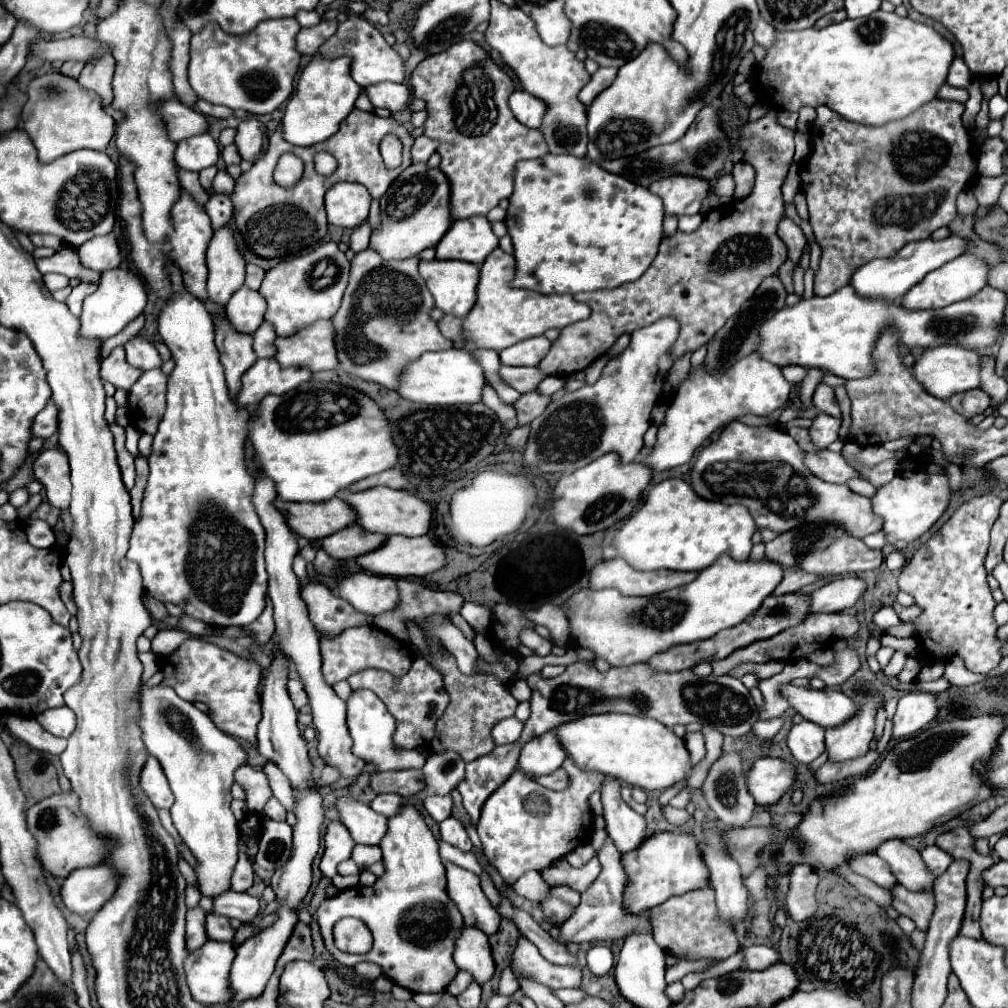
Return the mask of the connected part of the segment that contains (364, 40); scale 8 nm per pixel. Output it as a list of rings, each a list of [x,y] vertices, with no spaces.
[[[349,16],[343,24],[339,24],[337,32],[323,44],[323,48],[319,48],[319,54],[325,58],[337,58],[337,56],[353,58],[353,64],[351,64],[353,80],[361,84],[361,88],[367,88],[379,82],[403,82],[405,80],[405,60],[385,42],[381,32],[371,22],[359,16]]]

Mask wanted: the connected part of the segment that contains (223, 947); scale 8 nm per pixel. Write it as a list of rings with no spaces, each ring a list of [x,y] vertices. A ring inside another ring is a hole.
[[[209,940],[201,948],[187,952],[185,976],[191,996],[201,1004],[229,1004],[229,970],[235,948],[229,942]]]

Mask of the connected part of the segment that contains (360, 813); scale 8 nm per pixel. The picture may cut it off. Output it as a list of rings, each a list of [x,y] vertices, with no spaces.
[[[339,798],[337,810],[341,822],[351,832],[357,844],[379,844],[387,834],[387,818],[371,810],[367,804],[353,798]]]

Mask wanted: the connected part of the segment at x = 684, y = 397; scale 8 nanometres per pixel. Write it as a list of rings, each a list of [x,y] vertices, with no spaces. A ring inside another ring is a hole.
[[[751,354],[739,360],[727,372],[709,374],[703,366],[699,366],[675,392],[665,422],[659,426],[657,442],[641,460],[641,464],[651,468],[653,472],[683,466],[717,428],[733,422],[743,414],[769,416],[789,400],[789,392],[791,384],[783,378],[781,368],[763,360],[759,354]]]

